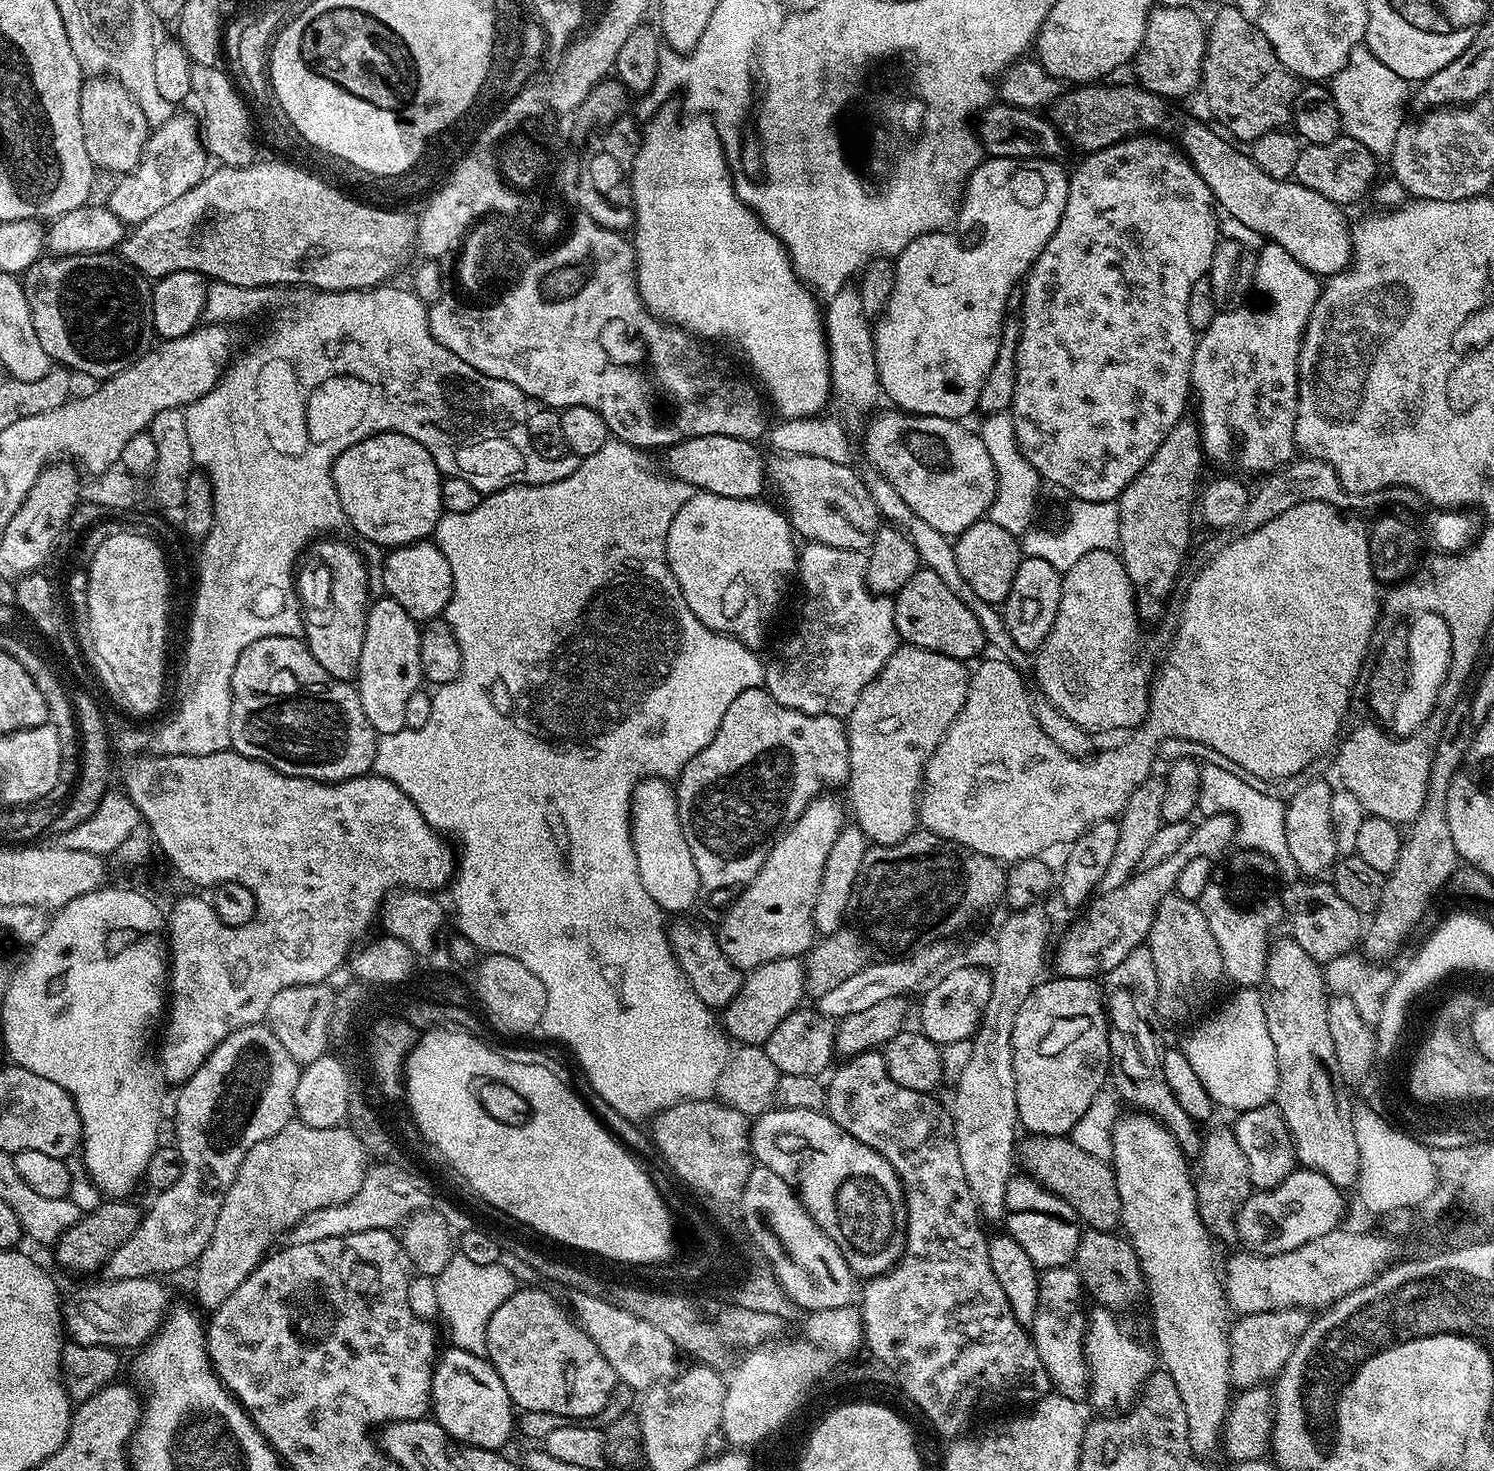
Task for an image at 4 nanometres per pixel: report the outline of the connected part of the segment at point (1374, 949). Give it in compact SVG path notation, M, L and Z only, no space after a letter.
M1457 702L1442 726L1442 734L1435 737L1434 762L1430 766L1428 793L1422 810L1416 815L1406 832L1402 850L1398 854L1398 866L1387 873L1382 890L1382 898L1362 936L1362 952L1369 961L1384 962L1404 944L1404 939L1416 928L1416 923L1424 916L1428 903L1436 896L1436 891L1447 885L1448 879L1458 866L1454 838L1450 835L1448 821L1448 791L1456 771L1464 762L1468 747L1472 745L1474 725L1470 718L1471 703Z

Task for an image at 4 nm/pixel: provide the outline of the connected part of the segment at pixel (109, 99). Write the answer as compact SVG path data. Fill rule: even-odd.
M96 74L85 79L80 95L82 118L82 142L86 142L86 154L97 169L123 174L133 172L144 153L150 125L142 114L142 108L115 78Z

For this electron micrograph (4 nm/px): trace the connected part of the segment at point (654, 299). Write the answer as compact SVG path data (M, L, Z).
M668 106L661 108L655 116L651 117L651 119L647 121L648 129L643 129L640 148L637 150L637 154L633 160L632 168L630 171L630 208L634 213L634 231L636 230L636 236L634 235L634 247L636 250L636 288L640 291L642 302L646 305L648 311L658 319L663 320L669 324L674 324L677 328L687 328L688 331L697 338L703 338L705 341L725 340L725 342L728 344L737 344L737 346L740 347L742 351L744 351L744 356L746 359L748 359L748 364L750 367L752 367L753 374L756 375L758 379L760 379L761 385L759 384L759 387L761 389L763 389L762 387L764 387L765 390L768 391L768 396L770 399L772 399L773 406L781 412L780 416L783 417L783 419L802 419L804 421L807 421L809 418L819 417L819 412L827 406L828 402L830 403L830 397L833 395L831 382L831 362L828 360L828 342L825 336L825 325L822 323L821 305L816 305L816 303L818 303L818 300L814 295L812 289L797 278L796 272L792 268L792 259L789 258L788 252L784 248L783 242L781 242L780 239L778 239L778 237L776 237L773 232L771 232L770 229L760 221L759 216L757 216L751 208L747 208L747 206L743 202L741 202L739 198L737 198L736 191L734 190L734 186L732 185L732 173L728 170L728 158L726 155L726 149L722 147L722 145L720 145L720 136L718 135L718 133L716 133L716 125L713 124L711 119L709 119L709 117L704 114L688 114L688 117L686 117L685 120L679 120L679 118L676 117L670 109L671 107Z

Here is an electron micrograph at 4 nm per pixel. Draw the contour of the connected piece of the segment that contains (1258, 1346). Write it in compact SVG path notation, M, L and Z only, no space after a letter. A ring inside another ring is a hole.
M1279 1308L1269 1312L1259 1312L1249 1316L1240 1316L1231 1325L1230 1338L1230 1370L1232 1383L1237 1389L1258 1388L1267 1385L1273 1378L1284 1371L1290 1354L1294 1354L1294 1346L1306 1334L1310 1316L1303 1308Z

